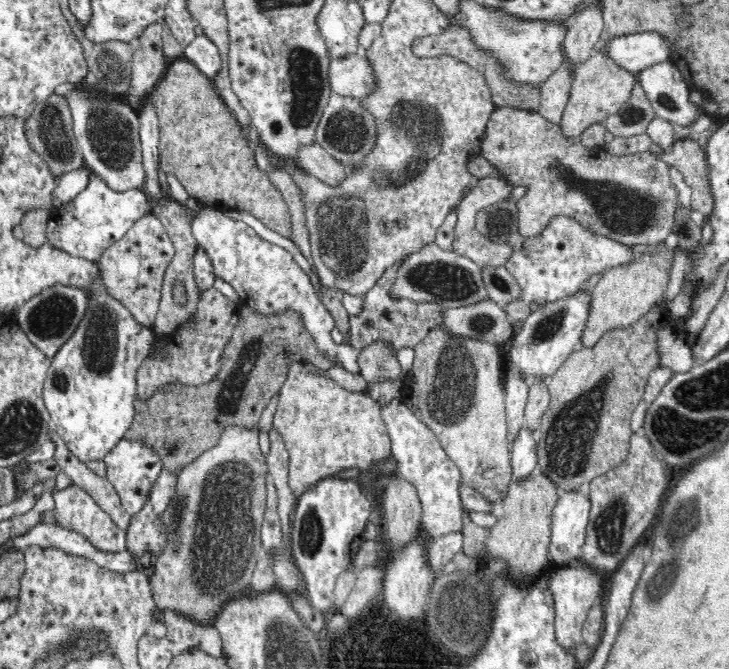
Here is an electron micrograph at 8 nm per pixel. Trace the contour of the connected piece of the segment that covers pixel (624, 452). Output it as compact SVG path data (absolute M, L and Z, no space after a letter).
M661 301L653 305L639 322L632 324L628 329L615 329L604 334L604 337L593 348L581 346L581 350L574 351L567 360L558 368L554 376L548 381L550 401L548 408L542 416L540 430L535 432L537 444L538 471L547 474L558 492L564 490L578 490L592 482L592 478L606 474L608 470L616 469L623 464L630 450L632 428L630 418L636 410L638 402L643 400L643 393L647 385L648 376L654 368L658 367L658 345L656 338L662 328L673 328L677 332L685 333L686 318L670 315L666 302Z

